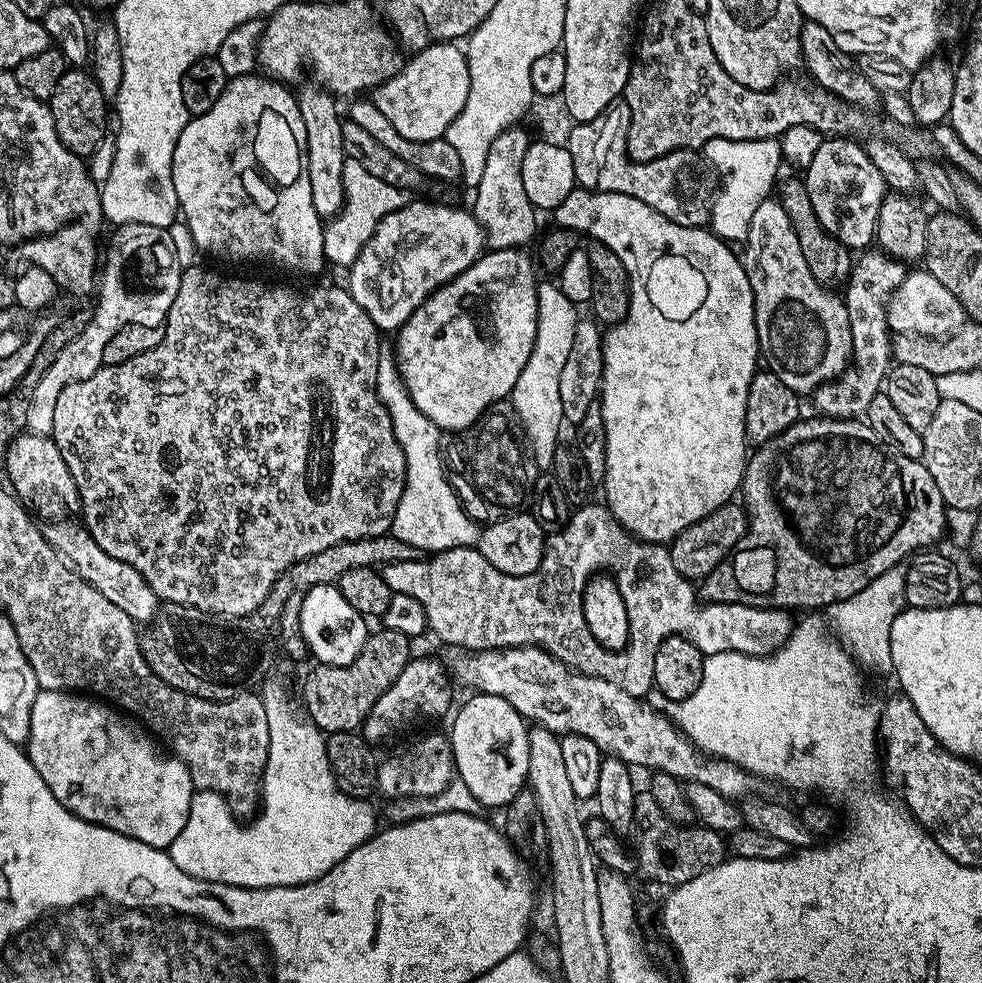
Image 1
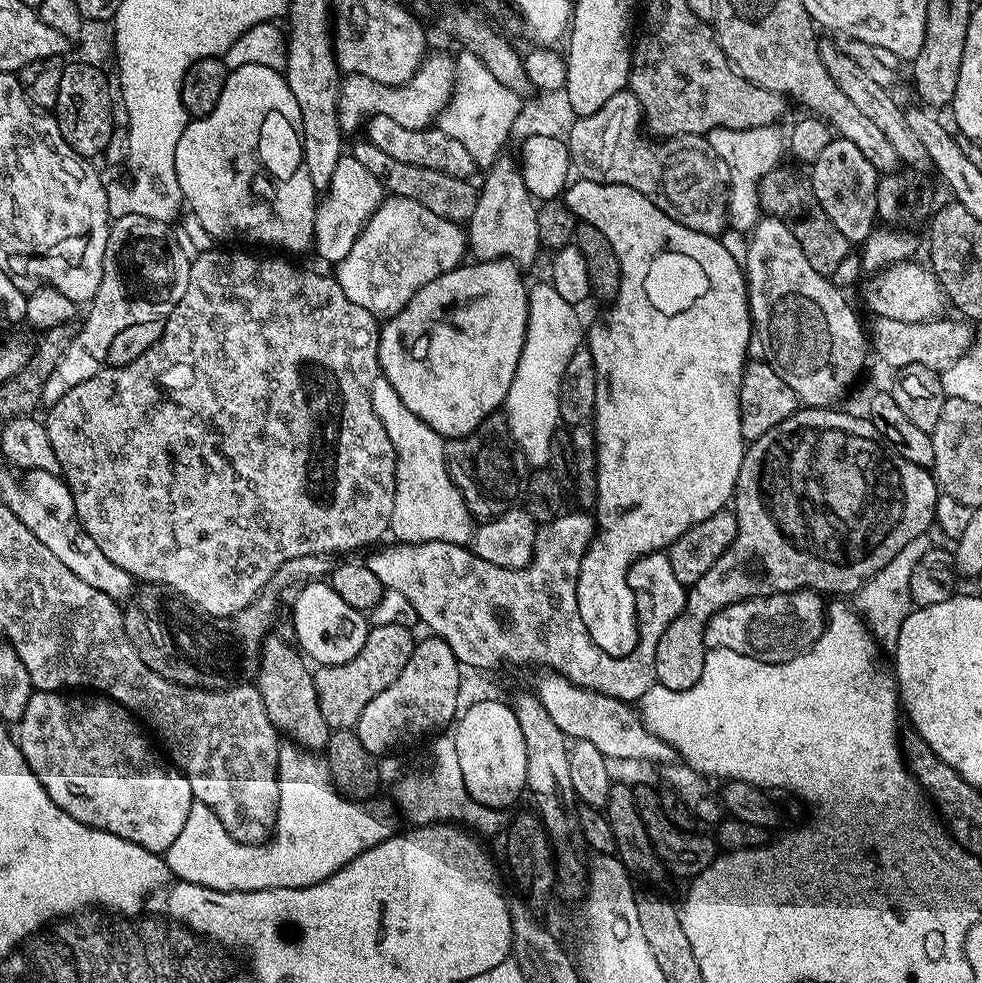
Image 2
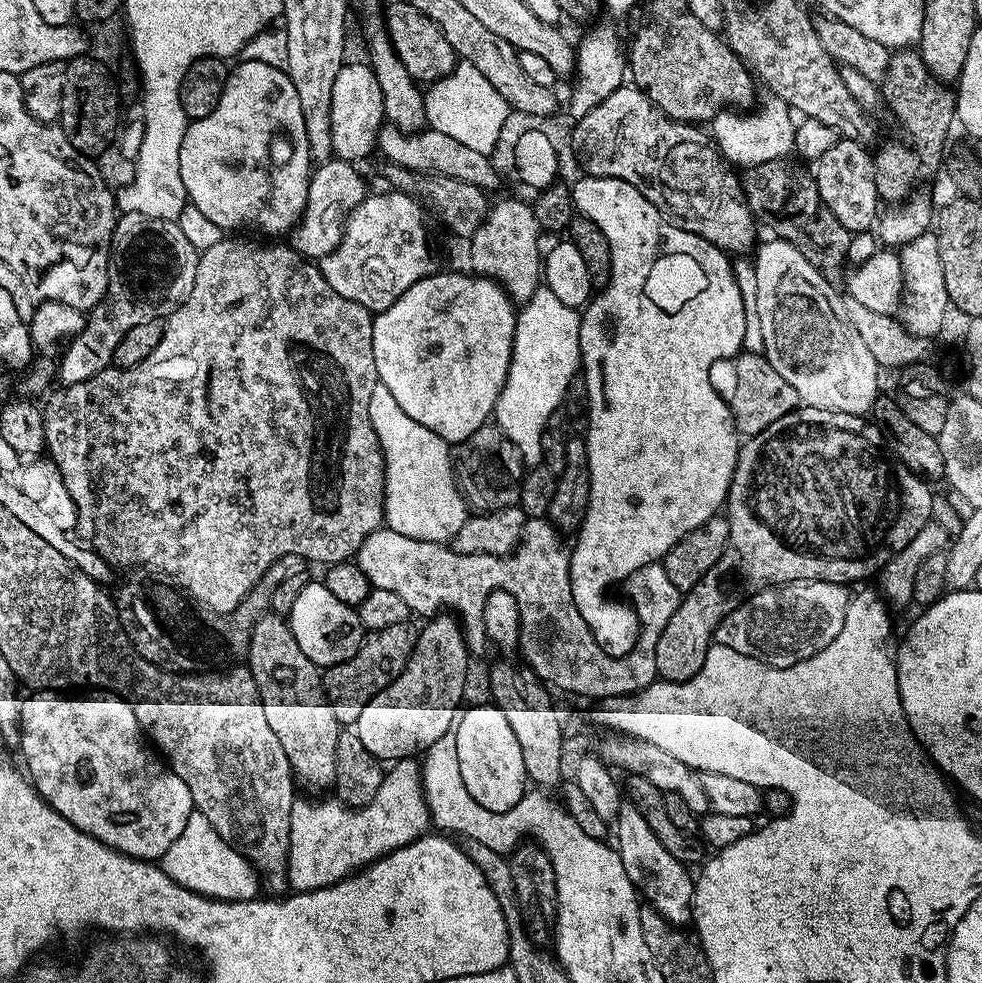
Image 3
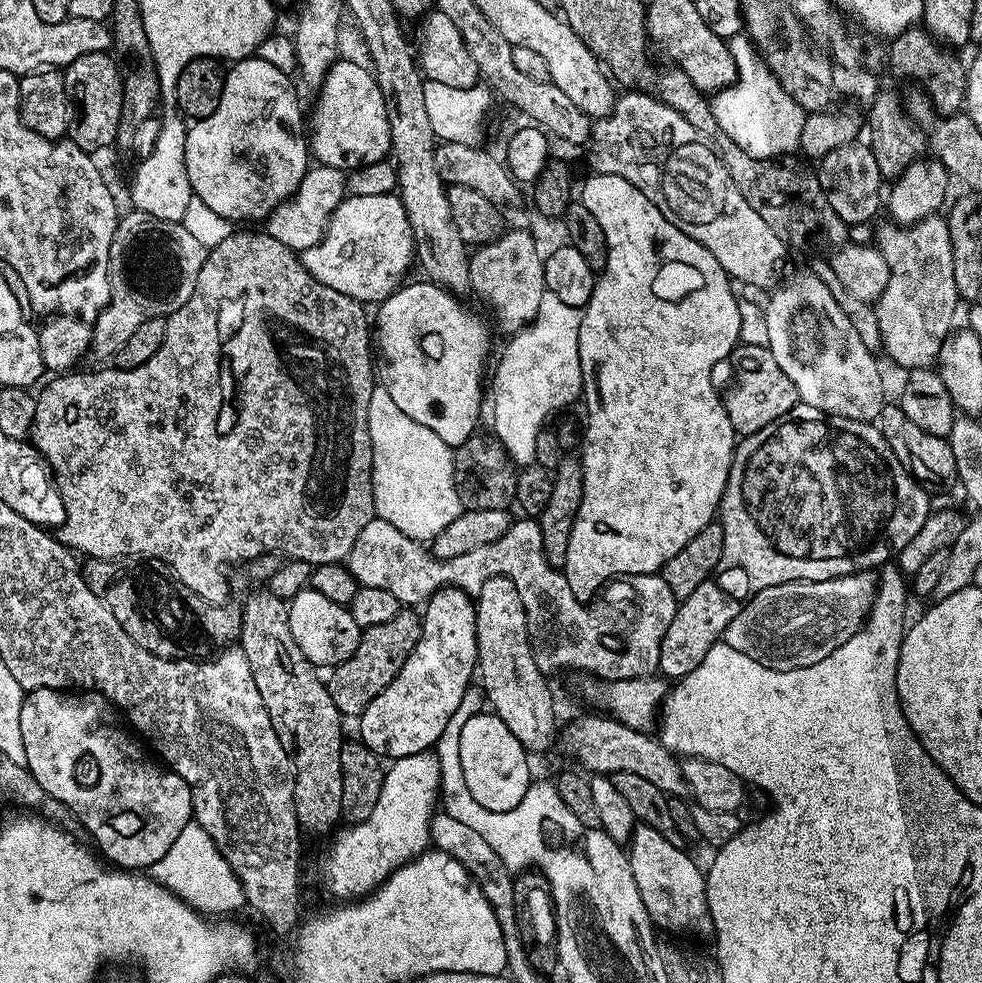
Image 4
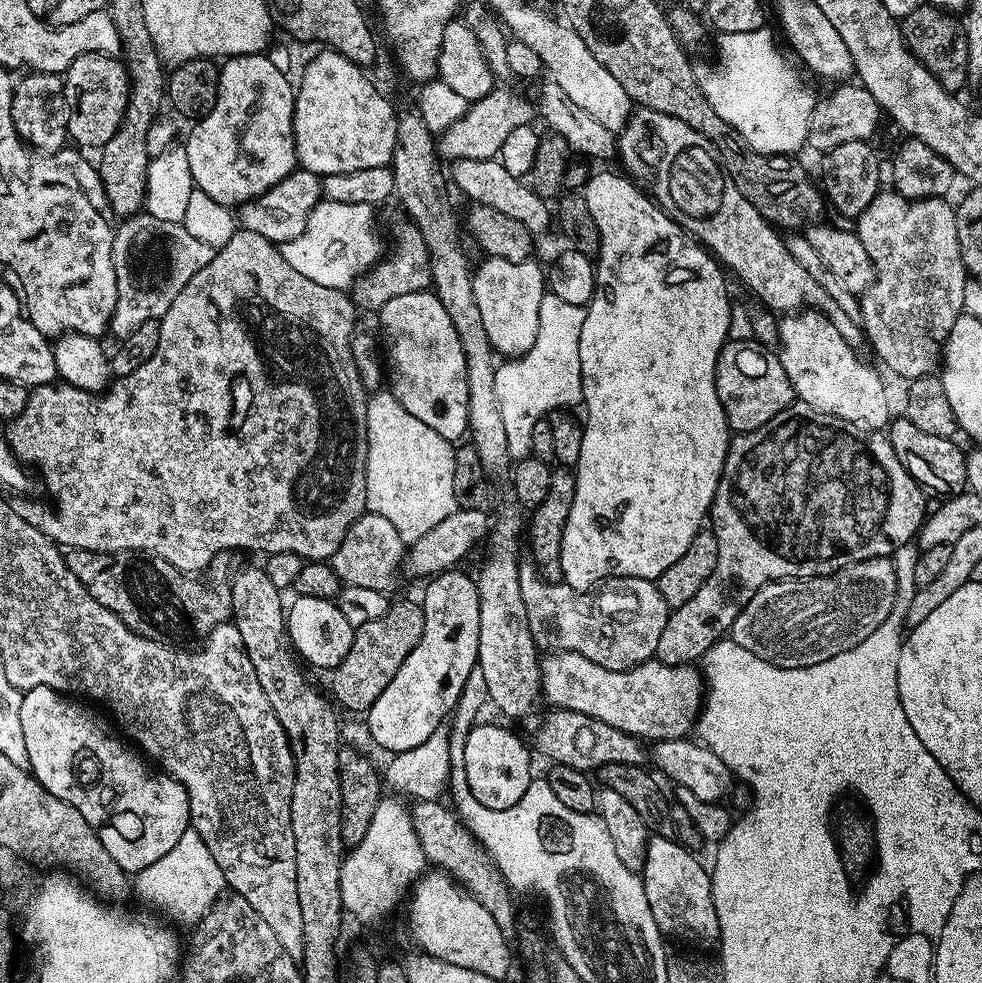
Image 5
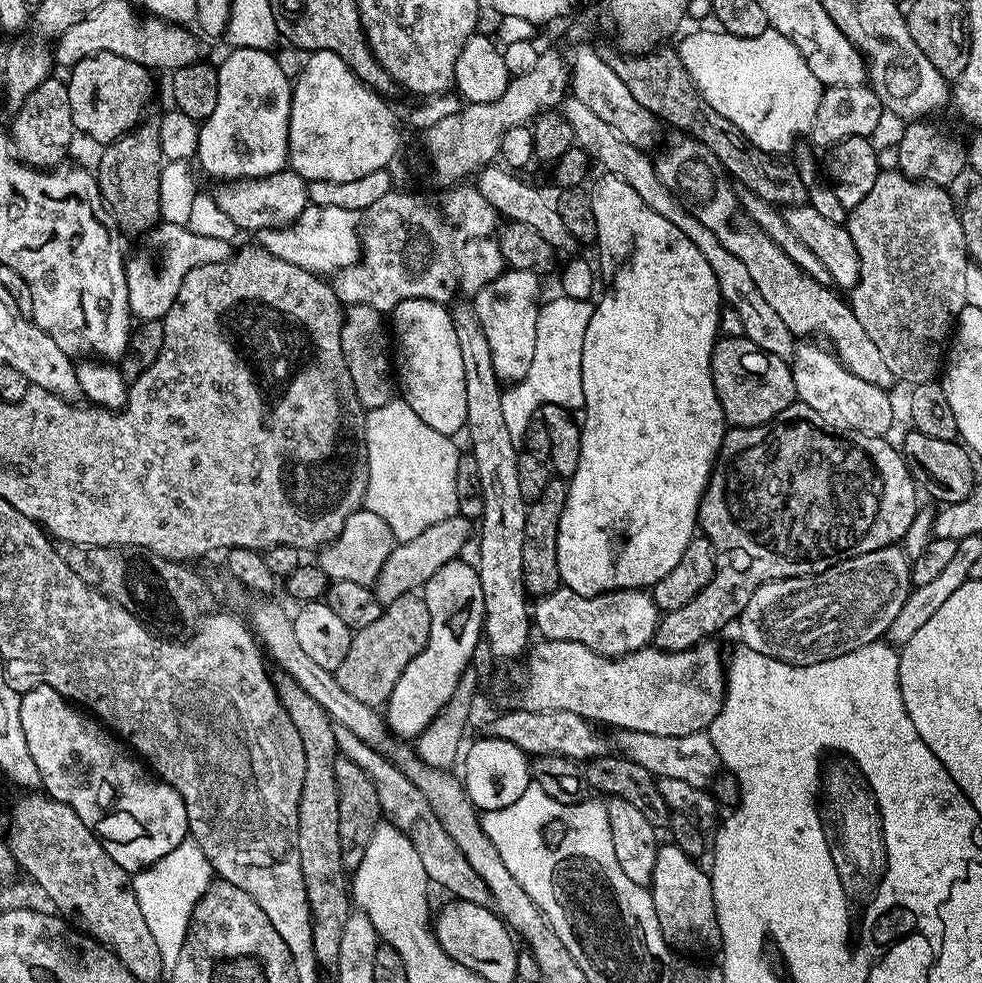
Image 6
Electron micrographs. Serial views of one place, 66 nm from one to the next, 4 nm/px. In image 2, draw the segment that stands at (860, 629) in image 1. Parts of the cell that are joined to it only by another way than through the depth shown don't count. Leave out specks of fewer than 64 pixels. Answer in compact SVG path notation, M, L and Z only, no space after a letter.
M927 535L914 538L914 542L906 542L882 570L878 570L868 581L855 593L854 608L868 625L869 632L876 637L877 645L888 647L888 650L895 649L898 642L898 634L902 630L902 622L906 622L908 615L914 611L914 605L910 598L910 573L914 571L914 566L918 566L918 558L926 554L930 547Z

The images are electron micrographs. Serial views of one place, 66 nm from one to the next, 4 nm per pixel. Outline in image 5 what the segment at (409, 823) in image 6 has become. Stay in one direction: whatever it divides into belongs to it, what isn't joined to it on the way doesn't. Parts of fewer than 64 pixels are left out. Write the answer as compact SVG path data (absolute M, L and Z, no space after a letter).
M417 800L410 808L418 842L422 842L425 861L433 869L452 877L461 888L465 888L489 912L490 918L498 922L498 930L502 930L504 938L509 942L515 941L518 915L512 905L513 889L508 887L504 875L496 869L488 853L481 848L459 815L452 810L447 812L442 805L434 800Z

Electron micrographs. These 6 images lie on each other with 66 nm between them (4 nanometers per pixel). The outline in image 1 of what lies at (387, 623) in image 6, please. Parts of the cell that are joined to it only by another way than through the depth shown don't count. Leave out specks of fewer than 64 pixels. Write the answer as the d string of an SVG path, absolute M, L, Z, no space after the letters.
M381 627L380 632L373 631L368 640L362 646L358 658L346 666L330 666L329 664L317 663L316 668L308 672L308 677L304 680L304 708L307 719L311 720L321 732L331 734L334 732L354 732L363 725L364 720L370 714L374 702L390 690L390 686L402 674L402 670L408 664L413 655L410 645L410 637L406 634L398 634L398 630L390 630Z

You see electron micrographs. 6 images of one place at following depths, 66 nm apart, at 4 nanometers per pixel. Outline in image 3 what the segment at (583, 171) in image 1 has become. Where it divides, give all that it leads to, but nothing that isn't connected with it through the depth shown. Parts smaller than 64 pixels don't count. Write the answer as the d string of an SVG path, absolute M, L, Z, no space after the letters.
M621 86L614 90L610 98L594 106L594 110L590 110L585 117L577 119L574 126L572 144L587 175L622 178L643 199L649 200L671 224L706 238L706 242L718 246L723 252L753 251L757 243L757 217L744 201L737 173L736 176L732 173L735 171L726 163L711 135L703 127L685 124L683 120L671 120L658 106L654 106L654 102L650 102L641 88L635 86Z

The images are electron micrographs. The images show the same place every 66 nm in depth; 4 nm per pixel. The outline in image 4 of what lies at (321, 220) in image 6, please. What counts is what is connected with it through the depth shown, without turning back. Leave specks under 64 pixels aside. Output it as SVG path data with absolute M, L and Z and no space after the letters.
M378 194L367 198L345 195L343 202L334 210L332 219L328 221L328 229L325 230L324 236L302 254L302 261L304 269L318 282L330 286L330 290L338 290L365 305L376 306L401 287L408 267L414 264L415 255L416 239L412 236L410 218L399 195Z

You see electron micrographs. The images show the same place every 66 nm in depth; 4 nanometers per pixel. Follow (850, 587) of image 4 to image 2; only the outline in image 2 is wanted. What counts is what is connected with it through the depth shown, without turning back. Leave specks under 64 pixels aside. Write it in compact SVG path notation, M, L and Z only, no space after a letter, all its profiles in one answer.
M811 590L799 592L779 592L773 596L756 596L752 600L734 602L722 610L718 610L704 628L704 647L711 650L734 650L734 654L746 654L746 658L754 658L762 664L781 664L798 652L814 643L824 633L826 623L825 597Z

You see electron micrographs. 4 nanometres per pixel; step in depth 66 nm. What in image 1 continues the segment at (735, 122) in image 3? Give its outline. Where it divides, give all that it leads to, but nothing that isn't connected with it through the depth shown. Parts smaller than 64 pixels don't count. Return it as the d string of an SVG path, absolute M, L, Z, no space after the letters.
M779 139L775 140L713 140L705 144L702 155L712 163L720 175L720 189L710 200L710 231L725 242L743 242L750 230L750 218L762 201L769 199L768 192L777 183L782 157Z

